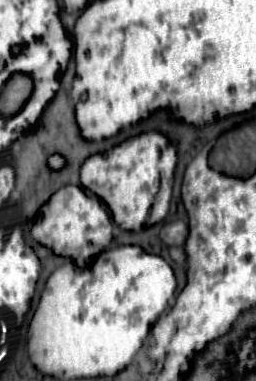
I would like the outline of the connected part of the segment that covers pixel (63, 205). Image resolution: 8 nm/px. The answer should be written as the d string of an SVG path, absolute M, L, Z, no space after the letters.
M64 186L40 206L30 234L36 244L50 248L56 256L70 258L76 268L82 270L112 242L112 220L106 206L96 196L80 186Z

